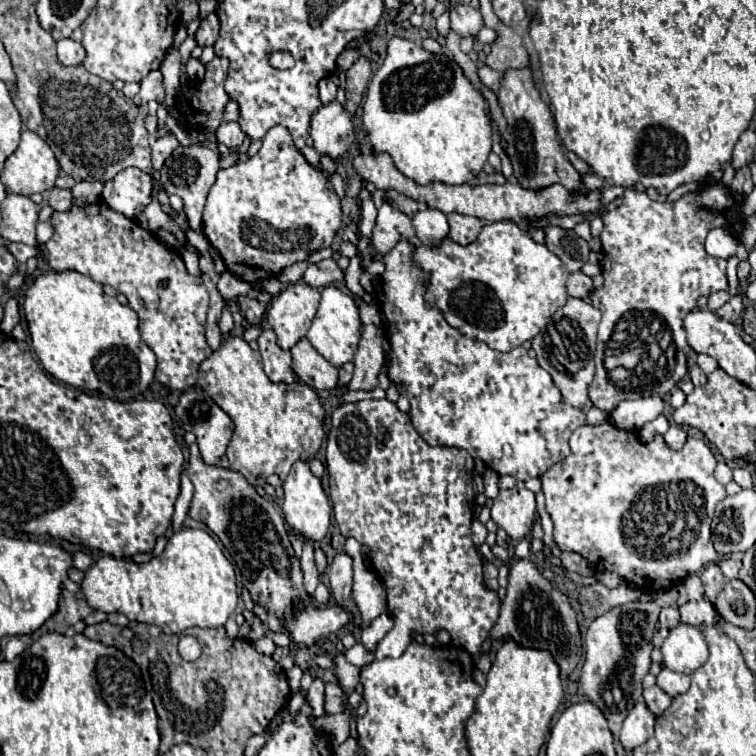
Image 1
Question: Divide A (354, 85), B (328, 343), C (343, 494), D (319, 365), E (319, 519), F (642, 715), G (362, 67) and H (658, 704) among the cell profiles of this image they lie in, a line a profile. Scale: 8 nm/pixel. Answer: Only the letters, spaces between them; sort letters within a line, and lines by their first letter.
A G
B
C
D
E
F
H

